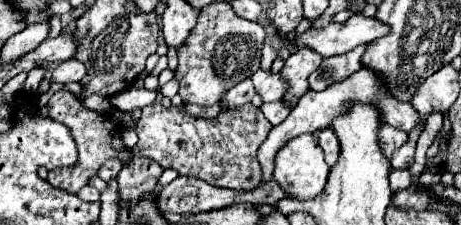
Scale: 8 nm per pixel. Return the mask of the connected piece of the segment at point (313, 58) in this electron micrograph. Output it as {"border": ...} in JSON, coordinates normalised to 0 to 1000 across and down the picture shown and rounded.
{"border":[[[649,218],[644,236],[627,244],[618,271],[618,298],[610,307],[614,351],[623,360],[623,413],[618,413],[618,449],[631,440],[636,422],[657,422],[670,378],[666,378],[666,342],[696,289],[701,253],[688,244],[683,227],[670,218]]]}

